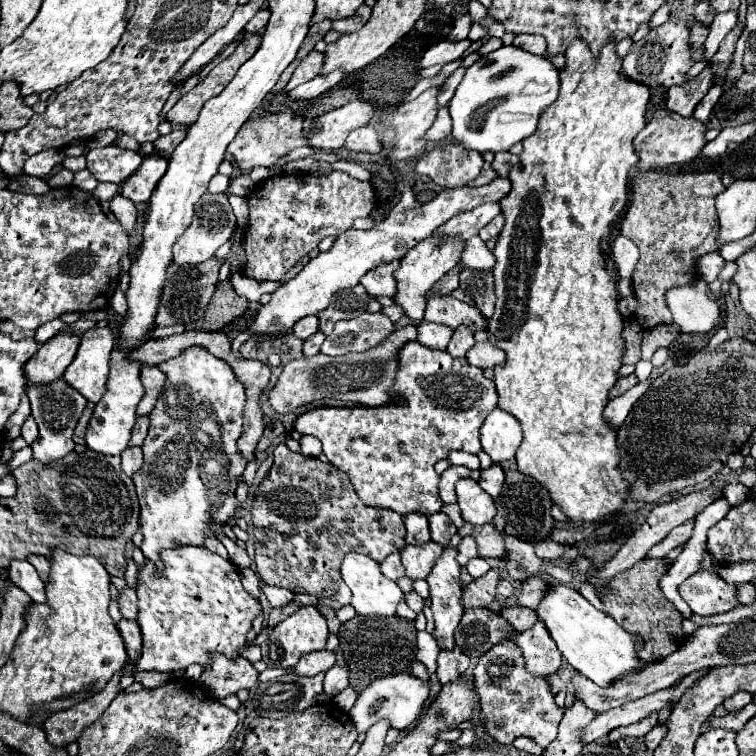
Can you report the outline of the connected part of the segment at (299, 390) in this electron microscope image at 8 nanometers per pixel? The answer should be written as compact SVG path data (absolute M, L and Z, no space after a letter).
M407 324L399 330L395 330L389 338L381 342L381 346L369 348L365 352L351 352L345 356L325 356L325 354L315 354L311 358L295 358L289 360L281 376L275 384L275 388L269 392L269 404L277 414L289 414L297 406L309 404L309 402L319 402L319 400L341 400L341 402L361 402L363 406L383 406L389 400L389 384L395 378L397 370L397 360L395 354L397 350L417 338L417 326Z

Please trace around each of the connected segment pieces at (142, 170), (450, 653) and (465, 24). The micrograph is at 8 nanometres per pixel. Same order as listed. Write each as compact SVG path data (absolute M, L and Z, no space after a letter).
M159 154L145 156L143 164L137 168L137 172L121 184L121 194L125 198L131 198L135 204L147 202L151 198L157 182L165 174L165 170L167 170L167 160L163 156L159 156Z
M443 648L437 656L437 678L441 684L447 684L449 680L455 680L461 676L469 666L469 656L461 652L461 648Z
M465 14L463 18L459 18L449 34L449 40L457 42L457 40L465 40L467 34L469 34L469 28L471 28L471 20L469 20L469 14Z

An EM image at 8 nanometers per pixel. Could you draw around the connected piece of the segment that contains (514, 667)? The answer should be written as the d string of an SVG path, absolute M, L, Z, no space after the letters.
M513 638L495 644L479 658L473 672L475 688L481 696L481 718L487 732L501 744L509 746L517 736L529 736L541 748L547 748L557 738L557 728L565 708L555 704L555 696L547 686L547 678L529 676L525 658Z

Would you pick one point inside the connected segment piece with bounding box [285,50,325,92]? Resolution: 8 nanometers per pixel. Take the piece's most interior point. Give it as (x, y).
(311, 65)

